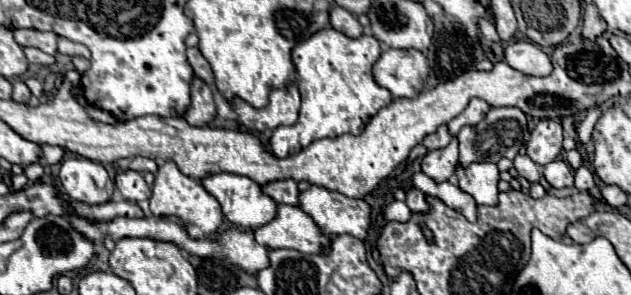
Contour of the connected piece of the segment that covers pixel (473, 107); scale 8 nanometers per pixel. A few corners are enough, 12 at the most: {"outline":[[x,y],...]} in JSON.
{"outline":[[473,98],[447,124],[455,136],[463,126],[475,126],[489,112],[489,104]]}

